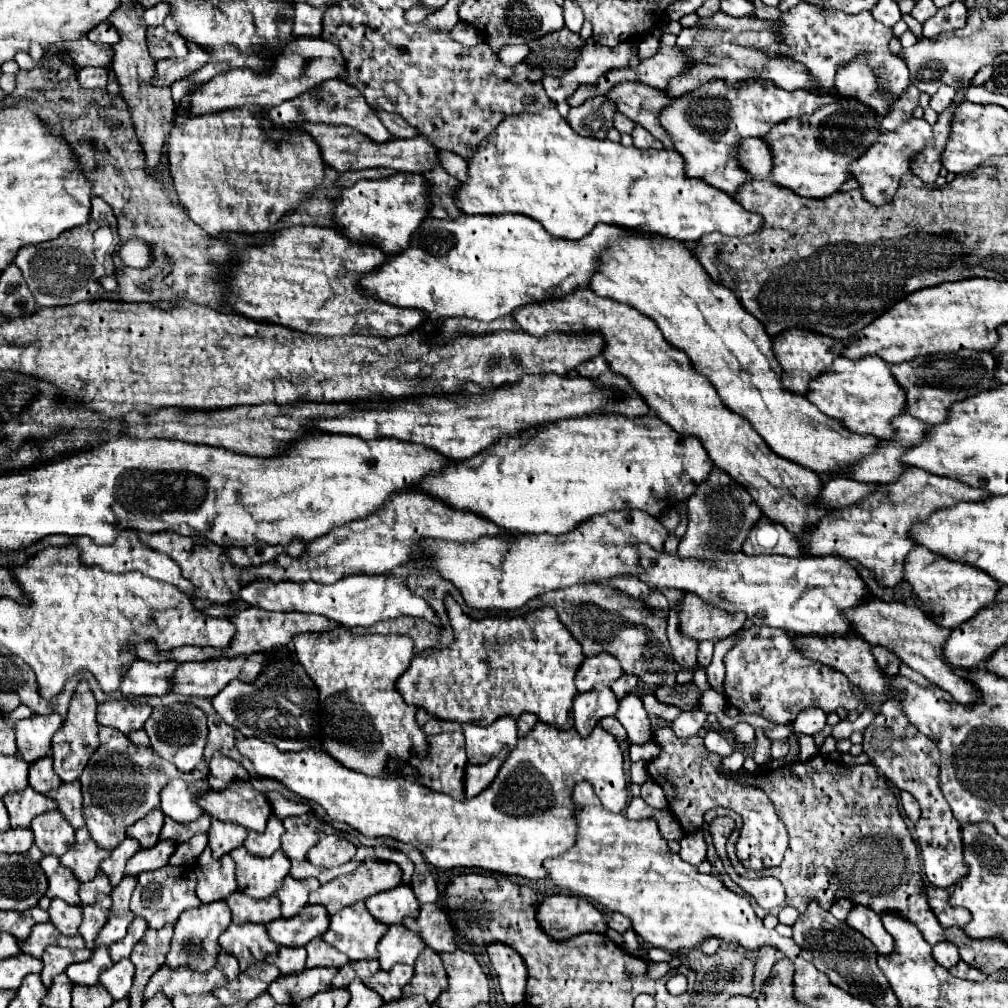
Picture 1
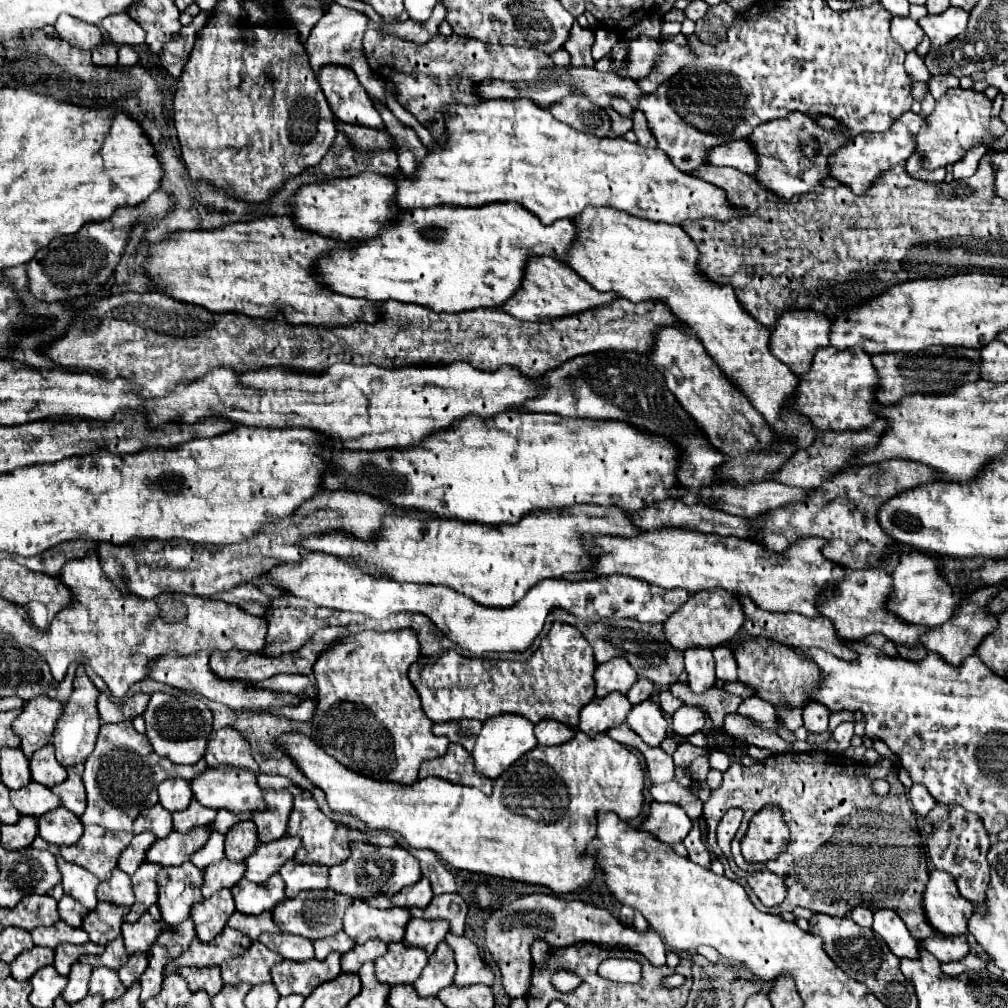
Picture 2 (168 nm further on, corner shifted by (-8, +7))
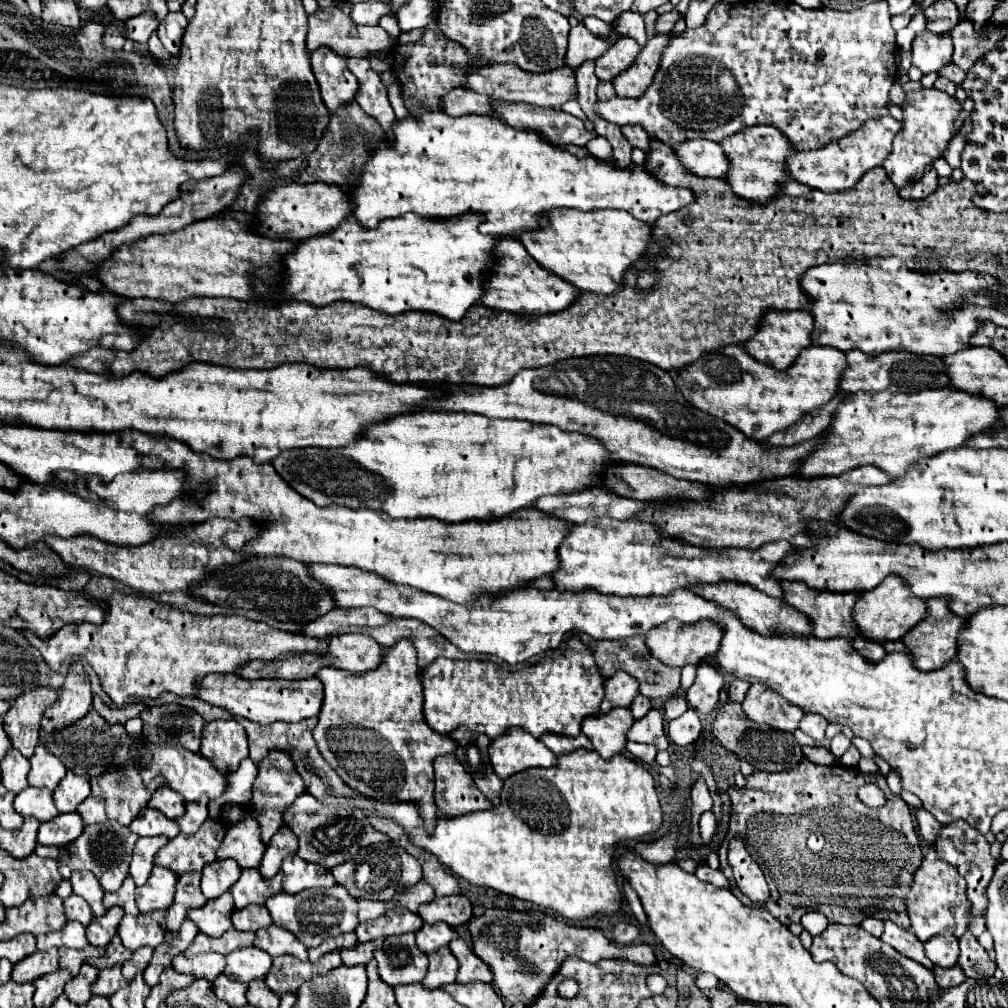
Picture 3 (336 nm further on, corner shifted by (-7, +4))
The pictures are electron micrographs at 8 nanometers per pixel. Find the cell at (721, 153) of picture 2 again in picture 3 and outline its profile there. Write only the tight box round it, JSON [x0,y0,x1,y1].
[674,140,728,178]

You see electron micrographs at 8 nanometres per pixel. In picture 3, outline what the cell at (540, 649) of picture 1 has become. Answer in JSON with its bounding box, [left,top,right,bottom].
[422,650,604,738]

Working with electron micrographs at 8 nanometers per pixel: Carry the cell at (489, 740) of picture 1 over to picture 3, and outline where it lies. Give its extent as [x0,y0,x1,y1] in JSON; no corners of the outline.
[488,730,556,780]

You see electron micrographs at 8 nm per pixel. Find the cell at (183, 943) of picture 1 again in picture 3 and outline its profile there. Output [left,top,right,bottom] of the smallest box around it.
[188,892,234,938]

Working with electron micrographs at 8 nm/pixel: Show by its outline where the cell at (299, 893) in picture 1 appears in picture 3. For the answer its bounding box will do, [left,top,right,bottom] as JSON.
[282,854,336,894]

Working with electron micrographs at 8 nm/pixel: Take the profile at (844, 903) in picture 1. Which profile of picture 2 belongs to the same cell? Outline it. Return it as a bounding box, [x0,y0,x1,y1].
[849,907,873,927]

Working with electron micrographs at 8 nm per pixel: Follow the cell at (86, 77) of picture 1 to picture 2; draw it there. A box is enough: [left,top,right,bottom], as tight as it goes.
[93,43,117,67]

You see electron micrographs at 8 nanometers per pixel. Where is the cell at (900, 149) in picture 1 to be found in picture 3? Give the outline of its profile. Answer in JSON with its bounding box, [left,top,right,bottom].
[786,116,902,192]

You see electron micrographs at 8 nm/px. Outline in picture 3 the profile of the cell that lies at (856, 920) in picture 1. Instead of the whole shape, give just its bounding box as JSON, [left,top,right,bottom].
[882,922,934,968]

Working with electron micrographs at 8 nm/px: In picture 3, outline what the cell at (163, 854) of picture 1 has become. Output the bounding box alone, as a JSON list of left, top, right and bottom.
[156,818,226,874]

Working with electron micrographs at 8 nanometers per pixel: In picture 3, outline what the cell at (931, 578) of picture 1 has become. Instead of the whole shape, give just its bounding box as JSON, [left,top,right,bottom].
[854,576,926,644]

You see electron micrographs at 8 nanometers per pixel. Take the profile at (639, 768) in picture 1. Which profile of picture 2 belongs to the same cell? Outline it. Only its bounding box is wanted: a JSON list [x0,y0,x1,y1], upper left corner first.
[627,699,667,747]

